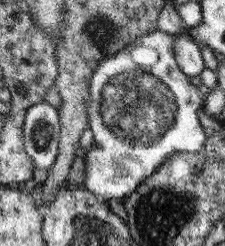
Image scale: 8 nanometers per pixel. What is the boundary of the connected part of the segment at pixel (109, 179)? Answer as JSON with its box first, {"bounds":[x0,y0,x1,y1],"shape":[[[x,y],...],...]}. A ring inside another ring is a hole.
{"bounds":[79,29,208,204],"shape":[[[159,29],[141,35],[115,55],[101,59],[91,73],[88,124],[93,131],[93,142],[82,156],[86,174],[84,182],[79,186],[94,196],[103,198],[105,204],[110,200],[121,200],[124,203],[170,155],[182,151],[197,153],[205,147],[208,133],[205,133],[200,121],[200,112],[205,108],[201,104],[201,94],[189,94],[189,77],[176,60],[176,38],[177,34],[172,36]]]}

